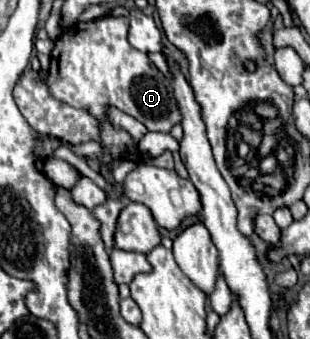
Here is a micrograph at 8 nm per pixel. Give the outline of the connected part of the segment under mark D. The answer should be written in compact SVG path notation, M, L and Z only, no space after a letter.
M101 17L89 23L75 23L69 27L69 31L65 29L51 51L53 61L47 79L49 95L71 107L89 111L89 115L99 121L99 143L103 147L101 163L105 165L123 161L129 155L129 147L139 149L127 131L109 123L109 107L117 107L119 111L135 117L147 127L147 131L169 133L175 125L181 123L181 111L177 107L171 83L145 53L129 45L127 35L127 17Z

